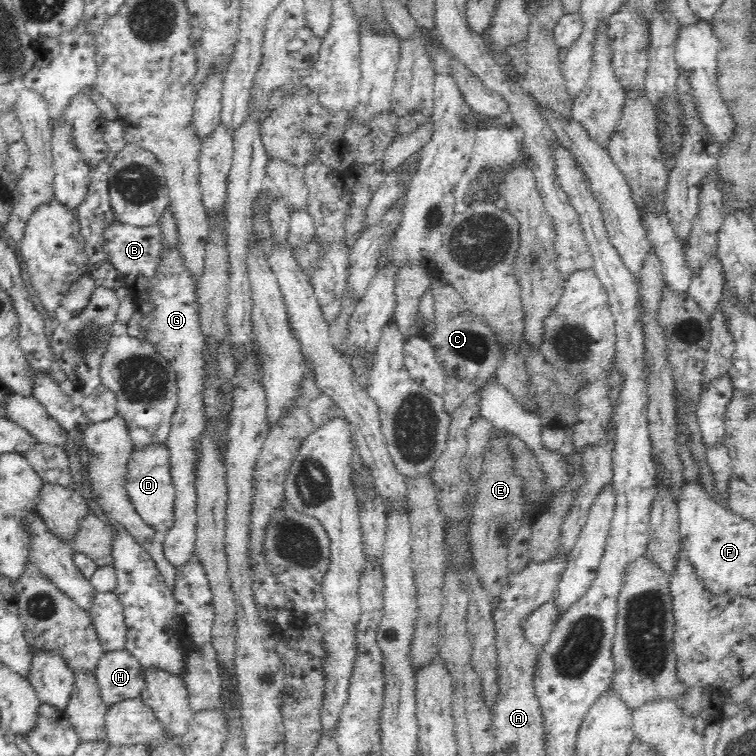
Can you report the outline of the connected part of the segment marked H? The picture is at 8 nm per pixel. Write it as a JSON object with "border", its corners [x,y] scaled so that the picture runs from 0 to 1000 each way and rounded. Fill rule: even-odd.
{"border":[[[165,857],[140,861],[124,890],[132,907],[132,919],[143,934],[187,922],[193,910],[192,886]]]}

